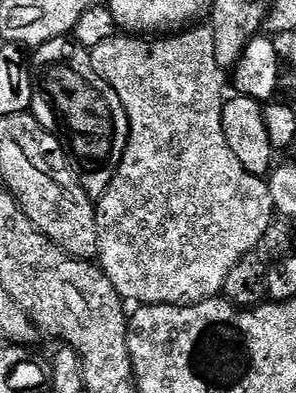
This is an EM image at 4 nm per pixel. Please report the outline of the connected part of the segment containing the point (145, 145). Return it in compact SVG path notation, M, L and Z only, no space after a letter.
M190 27L185 31L175 32L173 35L162 35L157 39L143 39L138 35L119 35L108 39L108 43L100 43L100 47L90 50L90 58L96 67L96 71L100 73L105 81L112 87L112 91L116 91L116 95L120 95L120 103L124 103L124 111L128 115L128 123L130 124L130 138L126 144L124 151L124 159L118 168L118 174L112 179L112 183L104 191L104 195L97 198L96 212L98 214L98 256L100 267L108 275L108 279L112 283L112 287L116 287L116 291L122 296L123 302L131 303L130 301L138 301L139 306L144 305L194 305L198 301L206 301L209 297L216 297L222 293L224 283L228 279L228 271L232 271L232 267L236 267L236 263L240 263L240 259L244 259L249 253L255 252L259 247L258 244L262 241L262 236L270 229L270 224L276 220L276 212L270 194L268 184L263 178L252 175L248 171L244 171L244 166L241 165L240 159L236 159L236 155L232 152L232 147L228 147L228 139L224 139L224 123L222 122L222 107L224 104L224 96L222 97L222 77L223 70L218 68L216 63L216 43L214 42L213 28L194 29L198 27Z

